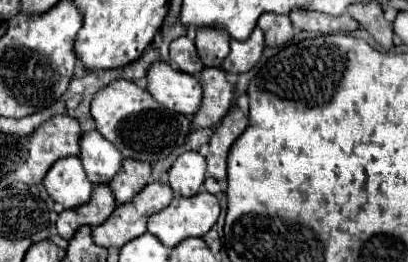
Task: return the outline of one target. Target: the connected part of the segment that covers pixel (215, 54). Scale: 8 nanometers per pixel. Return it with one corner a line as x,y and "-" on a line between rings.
197,29
195,45
205,67
219,67
229,55
231,37
223,29

